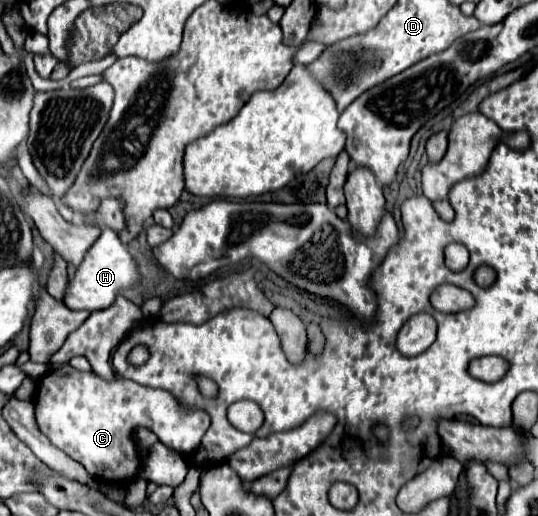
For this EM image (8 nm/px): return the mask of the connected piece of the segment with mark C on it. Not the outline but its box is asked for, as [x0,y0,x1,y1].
[35,365,209,483]

